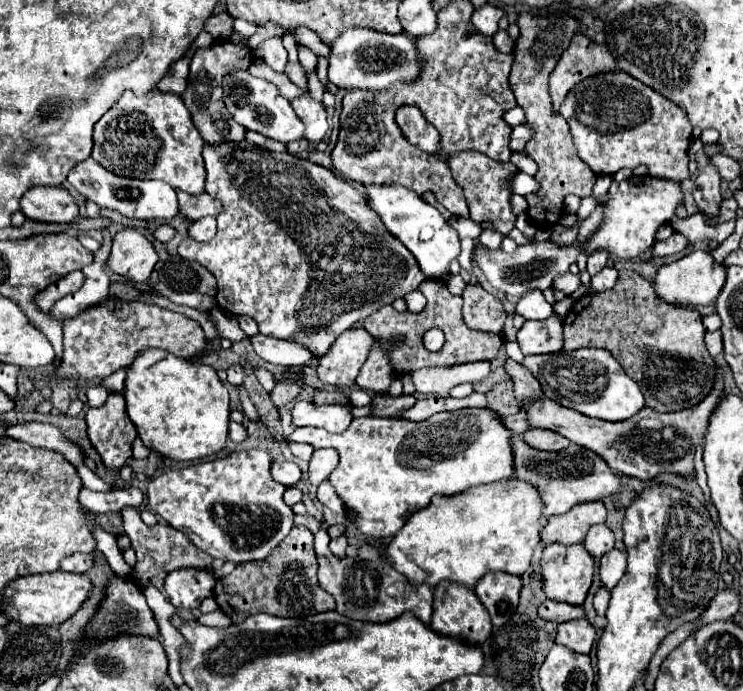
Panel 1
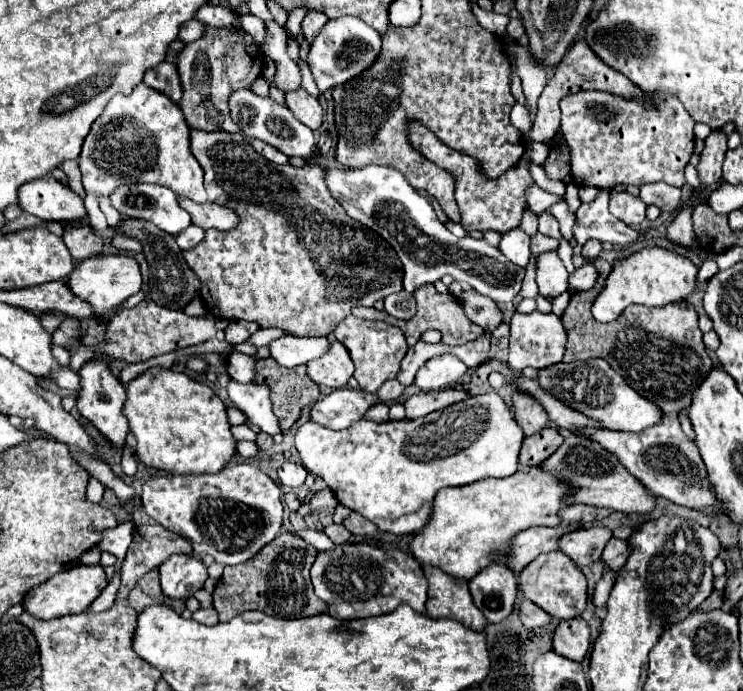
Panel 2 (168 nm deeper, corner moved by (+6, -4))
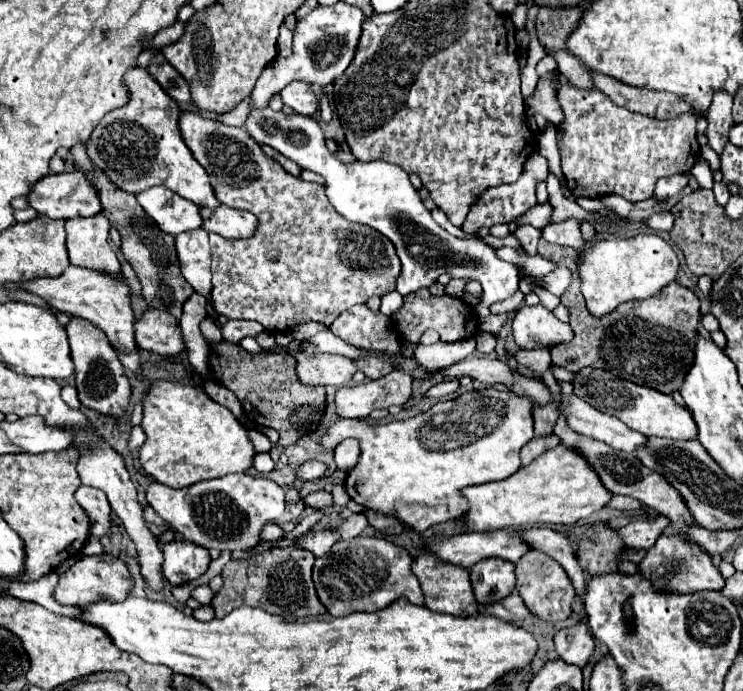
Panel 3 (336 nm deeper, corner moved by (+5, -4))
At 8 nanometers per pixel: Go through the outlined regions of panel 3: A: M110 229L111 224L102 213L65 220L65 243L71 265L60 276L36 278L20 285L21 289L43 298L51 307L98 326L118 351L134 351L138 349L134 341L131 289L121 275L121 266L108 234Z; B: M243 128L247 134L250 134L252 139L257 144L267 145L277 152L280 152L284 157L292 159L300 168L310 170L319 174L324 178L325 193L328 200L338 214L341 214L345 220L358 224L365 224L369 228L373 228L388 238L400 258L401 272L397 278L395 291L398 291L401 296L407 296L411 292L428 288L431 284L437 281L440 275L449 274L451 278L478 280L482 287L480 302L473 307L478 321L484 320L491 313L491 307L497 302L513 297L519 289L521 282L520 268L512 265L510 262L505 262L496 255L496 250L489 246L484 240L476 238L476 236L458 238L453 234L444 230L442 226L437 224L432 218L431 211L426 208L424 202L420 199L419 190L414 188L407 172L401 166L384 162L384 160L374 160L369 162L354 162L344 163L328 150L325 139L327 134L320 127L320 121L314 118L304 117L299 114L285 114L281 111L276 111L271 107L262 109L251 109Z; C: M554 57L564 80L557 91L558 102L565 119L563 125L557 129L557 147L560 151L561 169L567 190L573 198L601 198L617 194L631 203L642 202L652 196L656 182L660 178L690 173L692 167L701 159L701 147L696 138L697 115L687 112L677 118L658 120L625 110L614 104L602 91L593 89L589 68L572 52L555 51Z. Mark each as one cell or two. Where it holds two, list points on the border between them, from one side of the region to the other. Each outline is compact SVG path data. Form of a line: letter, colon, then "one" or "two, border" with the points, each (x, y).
A: two, border (71, 265), (79, 265), (120, 275)
B: one
C: two, border (563, 81), (577, 87), (592, 89)

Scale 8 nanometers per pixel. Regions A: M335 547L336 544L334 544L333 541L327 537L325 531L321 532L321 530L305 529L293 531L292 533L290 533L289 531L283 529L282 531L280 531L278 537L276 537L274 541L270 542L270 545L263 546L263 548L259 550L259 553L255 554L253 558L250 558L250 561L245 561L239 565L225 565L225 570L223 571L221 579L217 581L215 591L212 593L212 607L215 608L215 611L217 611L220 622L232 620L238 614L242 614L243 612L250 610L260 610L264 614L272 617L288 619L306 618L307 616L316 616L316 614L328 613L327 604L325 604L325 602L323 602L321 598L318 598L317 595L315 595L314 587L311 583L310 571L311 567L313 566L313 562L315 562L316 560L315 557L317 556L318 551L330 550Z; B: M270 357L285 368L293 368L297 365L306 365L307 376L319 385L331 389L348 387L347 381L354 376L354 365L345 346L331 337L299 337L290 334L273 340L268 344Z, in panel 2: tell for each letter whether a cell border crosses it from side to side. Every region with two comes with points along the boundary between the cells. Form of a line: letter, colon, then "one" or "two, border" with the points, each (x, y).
A: two, border (291, 533), (311, 543), (317, 551)
B: two, border (332, 340), (326, 352), (311, 359), (306, 365)

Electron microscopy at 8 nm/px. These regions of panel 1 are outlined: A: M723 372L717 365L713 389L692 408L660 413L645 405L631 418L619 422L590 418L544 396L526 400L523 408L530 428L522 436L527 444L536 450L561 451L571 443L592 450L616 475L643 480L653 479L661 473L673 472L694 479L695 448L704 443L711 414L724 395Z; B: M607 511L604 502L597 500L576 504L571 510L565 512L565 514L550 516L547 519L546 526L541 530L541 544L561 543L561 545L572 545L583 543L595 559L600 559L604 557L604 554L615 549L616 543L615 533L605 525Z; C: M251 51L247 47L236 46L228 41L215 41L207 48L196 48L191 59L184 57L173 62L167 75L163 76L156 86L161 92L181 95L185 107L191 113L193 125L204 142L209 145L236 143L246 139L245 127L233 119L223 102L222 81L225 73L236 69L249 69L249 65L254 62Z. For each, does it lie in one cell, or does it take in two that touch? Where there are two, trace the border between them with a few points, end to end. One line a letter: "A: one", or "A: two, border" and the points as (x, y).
A: two, border (530, 427), (550, 429), (564, 435), (571, 442)
B: two, border (604, 524), (593, 524), (586, 531), (582, 542)
C: two, border (190, 59), (187, 82), (182, 94)

